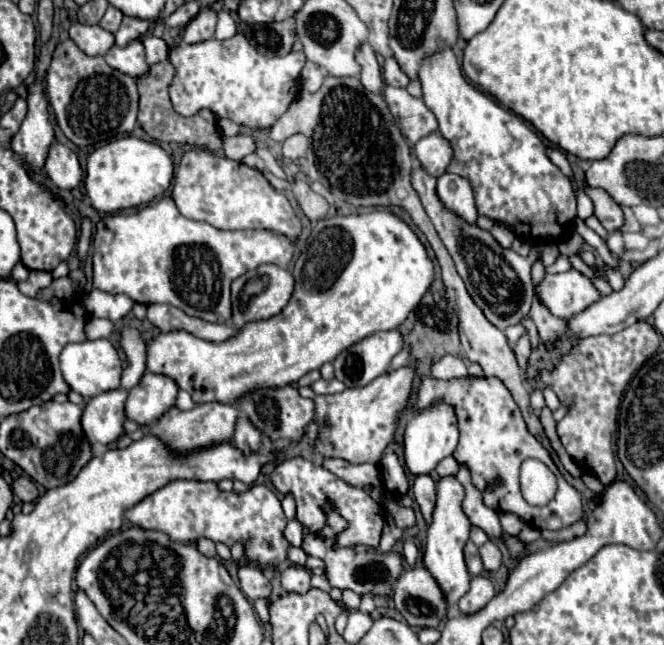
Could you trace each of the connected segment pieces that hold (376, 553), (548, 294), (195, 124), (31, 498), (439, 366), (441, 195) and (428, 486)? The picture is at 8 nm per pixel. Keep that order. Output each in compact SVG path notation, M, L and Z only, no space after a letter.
M327 502L323 506L325 512L325 526L323 530L319 530L317 534L305 532L303 536L303 544L301 548L315 558L321 558L325 562L325 576L329 580L329 584L333 588L339 590L353 590L359 596L389 596L395 588L397 578L403 572L403 558L399 552L389 550L389 552L381 552L379 548L371 548L371 546L363 546L363 544L355 544L353 548L337 548L337 534L341 534L343 530L347 530L347 520L335 510L335 506L331 502Z
M571 268L561 274L545 274L545 278L535 286L535 298L553 316L571 318L597 302L599 292L591 278Z
M165 60L165 62L151 66L145 76L137 78L137 86L139 86L137 122L155 142L177 142L177 144L189 144L189 146L205 148L211 152L219 152L221 150L221 132L217 128L217 116L211 110L201 110L199 114L189 116L189 118L185 118L173 110L169 94L167 94L173 74L175 74L173 64L169 60Z
M19 476L15 482L13 482L13 494L21 500L21 502L35 502L39 498L39 490L37 490L37 484L27 478L27 476Z
M443 356L441 360L437 360L437 362L431 364L431 376L443 378L443 380L463 378L463 376L467 376L467 368L465 368L465 364L461 362L461 358Z
M443 174L437 178L435 192L437 192L437 198L441 200L441 204L445 206L445 210L453 212L467 224L475 224L477 208L473 202L471 184L467 184L467 180L463 180L461 176Z
M417 476L415 484L413 484L413 496L421 508L425 524L429 526L431 518L433 518L433 510L435 510L435 500L437 500L433 478L431 476Z

